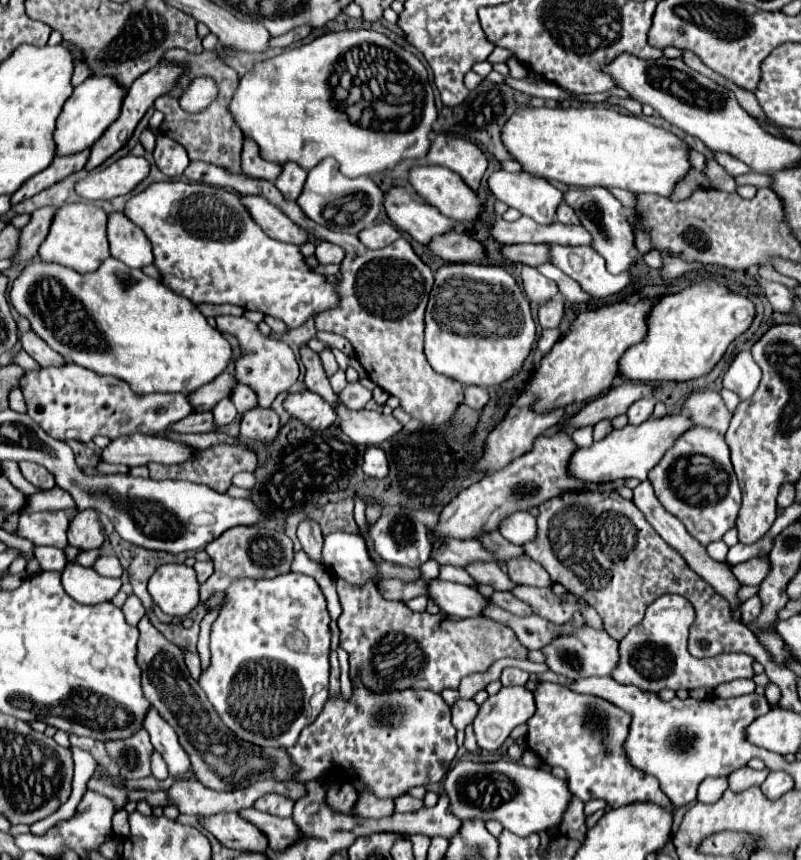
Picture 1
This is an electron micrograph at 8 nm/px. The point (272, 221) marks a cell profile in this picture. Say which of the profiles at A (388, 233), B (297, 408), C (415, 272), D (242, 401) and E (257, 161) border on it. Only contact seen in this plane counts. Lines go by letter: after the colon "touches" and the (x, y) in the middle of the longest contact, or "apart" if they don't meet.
A: apart
B: apart
C: touches (282, 212)
D: apart
E: apart

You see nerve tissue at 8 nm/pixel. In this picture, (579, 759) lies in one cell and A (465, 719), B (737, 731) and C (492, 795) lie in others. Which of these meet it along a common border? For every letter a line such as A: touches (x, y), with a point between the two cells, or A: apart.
A: apart
B: touches (626, 739)
C: touches (569, 787)

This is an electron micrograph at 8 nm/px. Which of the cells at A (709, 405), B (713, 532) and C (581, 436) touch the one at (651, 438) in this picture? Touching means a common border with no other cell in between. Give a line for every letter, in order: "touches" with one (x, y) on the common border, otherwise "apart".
A: touches (688, 417)
B: touches (666, 451)
C: touches (587, 446)

